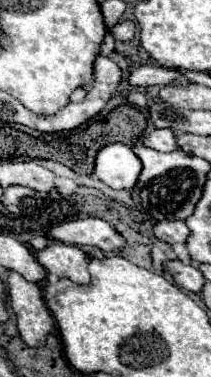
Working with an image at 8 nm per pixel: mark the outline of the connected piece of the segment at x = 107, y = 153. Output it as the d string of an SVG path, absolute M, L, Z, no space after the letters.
M110 143L96 155L94 175L112 189L130 189L142 171L140 159L124 143Z

